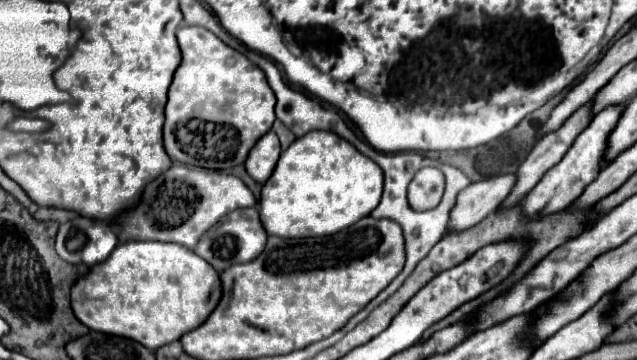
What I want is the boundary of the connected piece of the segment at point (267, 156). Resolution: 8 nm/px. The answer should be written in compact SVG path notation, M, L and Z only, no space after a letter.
M270 130L250 150L248 160L246 160L244 166L246 166L248 174L256 182L264 184L270 178L270 174L272 174L278 158L280 158L280 142L278 142L278 136Z

